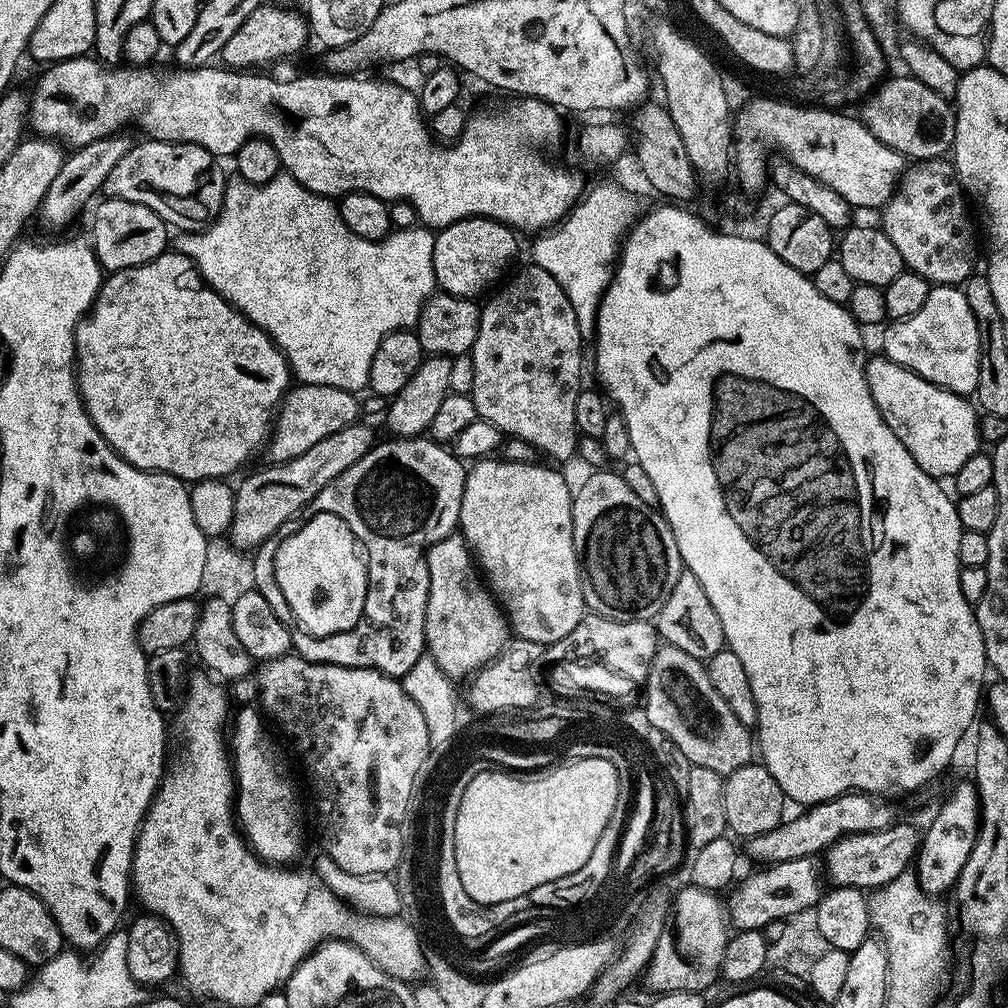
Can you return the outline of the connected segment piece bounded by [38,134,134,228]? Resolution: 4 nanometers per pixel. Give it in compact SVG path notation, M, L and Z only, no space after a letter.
M128 134L98 138L86 146L69 151L62 170L58 170L58 178L50 182L50 190L46 190L46 198L40 203L39 219L44 219L52 228L66 227L87 206L88 199L103 189L110 170L114 170L116 163L132 149L133 137L124 135Z

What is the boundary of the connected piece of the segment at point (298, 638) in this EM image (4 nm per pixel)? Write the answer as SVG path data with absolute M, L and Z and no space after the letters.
M424 436L388 438L385 444L377 443L365 456L358 458L350 470L342 470L342 474L338 474L330 486L323 488L304 507L303 512L314 512L320 508L336 516L348 528L352 546L358 548L360 544L368 548L372 578L368 578L364 594L366 610L362 610L360 618L342 636L314 642L310 634L299 630L292 632L292 647L302 658L319 664L373 668L387 676L401 678L418 662L420 656L425 655L426 602L430 594L426 553L432 544L457 531L465 475L465 461L443 443Z

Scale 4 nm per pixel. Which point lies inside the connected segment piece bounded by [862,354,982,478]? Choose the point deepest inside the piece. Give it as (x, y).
(941, 429)

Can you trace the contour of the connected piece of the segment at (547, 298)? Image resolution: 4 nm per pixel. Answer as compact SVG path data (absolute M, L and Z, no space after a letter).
M527 266L501 292L493 291L480 309L478 338L470 353L470 395L479 419L492 423L505 437L522 439L552 460L577 455L574 406L582 390L580 327L566 290L546 270Z

